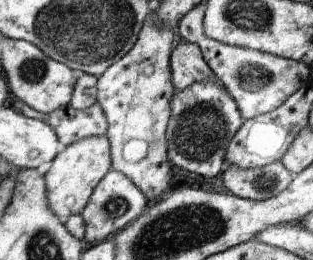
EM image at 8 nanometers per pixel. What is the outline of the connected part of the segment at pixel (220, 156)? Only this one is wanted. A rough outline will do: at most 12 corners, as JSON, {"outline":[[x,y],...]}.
{"outline":[[220,80],[177,91],[172,164],[217,177],[244,125]]}

